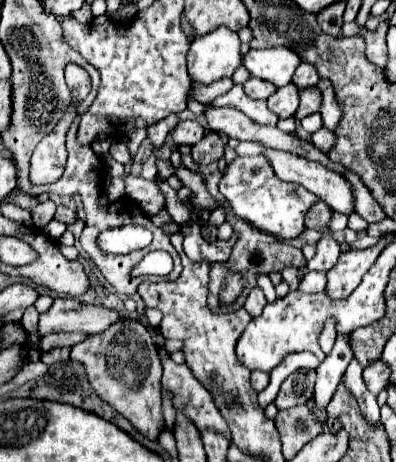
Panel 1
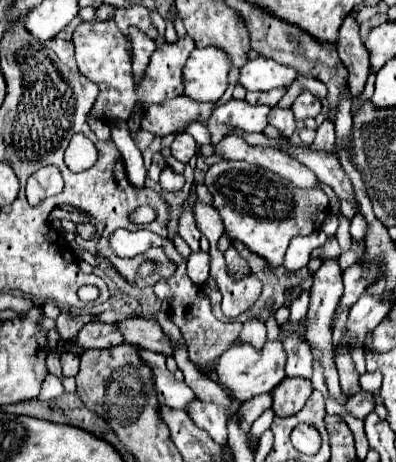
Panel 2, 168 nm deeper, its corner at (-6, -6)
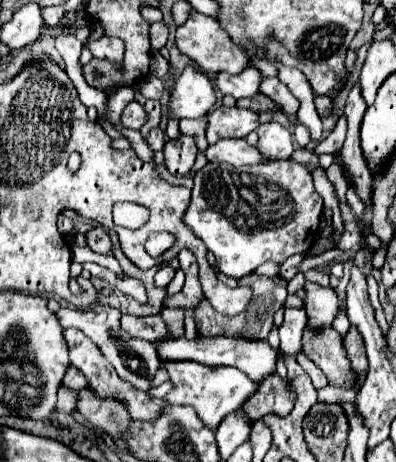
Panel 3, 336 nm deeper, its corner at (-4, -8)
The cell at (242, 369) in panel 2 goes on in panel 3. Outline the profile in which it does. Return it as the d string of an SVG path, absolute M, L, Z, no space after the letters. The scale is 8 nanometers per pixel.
M194 360L164 362L164 368L168 370L168 378L174 384L174 388L166 394L166 400L170 404L194 406L200 420L212 430L218 428L226 414L236 412L246 402L246 396L250 396L250 392L254 392L254 388L258 386L234 368L206 368L204 364L198 364Z

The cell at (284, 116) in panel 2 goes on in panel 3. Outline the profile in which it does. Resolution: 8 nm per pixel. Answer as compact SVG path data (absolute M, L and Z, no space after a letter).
M270 120L258 128L258 150L268 160L280 160L292 156L292 134L278 122Z

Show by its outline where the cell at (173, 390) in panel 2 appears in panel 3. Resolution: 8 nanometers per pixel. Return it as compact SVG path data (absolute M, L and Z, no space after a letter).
M62 306L56 312L62 328L74 326L78 330L82 330L100 350L102 354L108 358L108 362L116 368L118 376L130 384L134 384L138 390L148 392L150 390L150 372L156 372L160 368L160 356L156 352L156 346L152 342L140 340L140 338L132 338L128 336L122 328L120 328L120 318L122 312L118 308L112 306L94 306L94 308L86 308L86 310L76 310L70 306Z

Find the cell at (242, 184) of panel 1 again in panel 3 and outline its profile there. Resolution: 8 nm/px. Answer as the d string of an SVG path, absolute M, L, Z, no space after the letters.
M294 160L238 168L208 162L194 174L192 198L182 222L214 254L224 276L240 278L268 260L280 264L294 254L306 254L320 234L322 206L310 170Z

